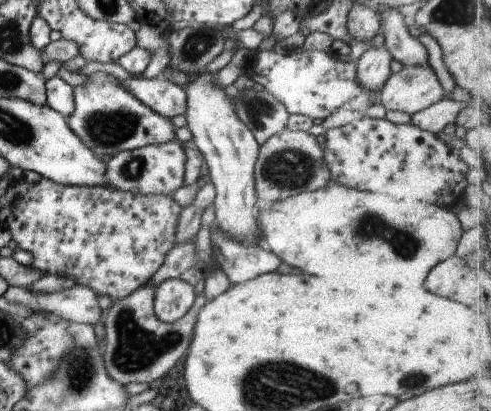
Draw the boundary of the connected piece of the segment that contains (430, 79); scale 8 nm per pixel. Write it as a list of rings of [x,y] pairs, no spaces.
[[[417,64],[414,66],[404,66],[404,68],[392,73],[385,82],[382,92],[380,93],[380,101],[386,111],[405,111],[410,115],[431,107],[433,104],[439,103],[445,99],[448,91],[444,90],[437,78],[435,70],[431,66]]]

